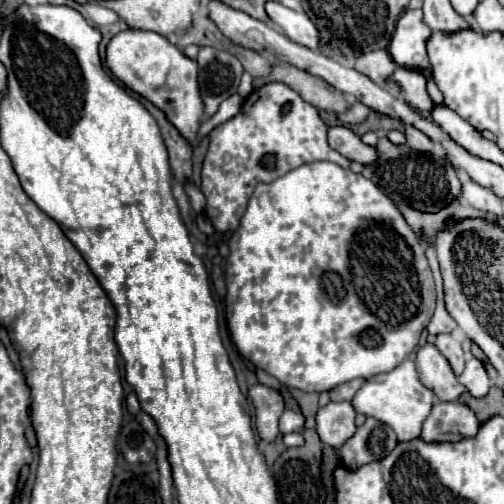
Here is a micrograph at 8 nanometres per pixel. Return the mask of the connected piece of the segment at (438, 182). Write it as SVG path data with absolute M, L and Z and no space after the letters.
M380 138L376 150L380 154L378 162L374 166L366 166L362 170L362 176L372 180L396 204L402 202L422 212L436 212L454 196L458 196L460 180L454 168L442 156L428 154L428 160L424 160L422 154L416 154L408 146L394 146L392 142L388 142L388 138Z

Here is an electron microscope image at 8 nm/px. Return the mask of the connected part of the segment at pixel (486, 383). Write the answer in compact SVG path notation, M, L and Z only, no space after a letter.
M468 358L466 360L466 368L464 372L458 376L458 380L468 388L468 392L476 398L486 396L490 390L490 378L482 366L482 362L478 358Z

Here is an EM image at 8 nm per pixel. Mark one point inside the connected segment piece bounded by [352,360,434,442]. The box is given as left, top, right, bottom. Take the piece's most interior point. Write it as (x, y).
(398, 398)

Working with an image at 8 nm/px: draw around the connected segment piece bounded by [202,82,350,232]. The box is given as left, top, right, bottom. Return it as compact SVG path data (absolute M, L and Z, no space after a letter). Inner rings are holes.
M268 82L252 92L242 110L232 120L214 128L210 136L210 146L202 164L202 192L206 196L206 214L216 232L236 230L260 182L272 182L284 176L284 172L316 160L330 160L342 168L350 166L348 158L328 146L328 126L320 120L318 110L282 82ZM264 154L278 156L278 176L274 170L270 172L260 166Z

